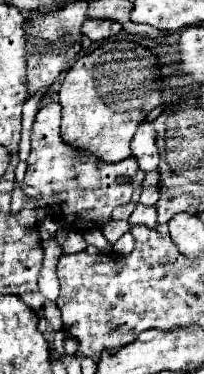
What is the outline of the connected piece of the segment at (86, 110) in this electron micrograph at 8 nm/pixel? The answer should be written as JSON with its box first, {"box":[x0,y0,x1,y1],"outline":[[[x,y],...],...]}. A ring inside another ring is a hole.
{"box":[59,57,147,163],"outline":[[[81,57],[65,75],[59,89],[59,103],[63,107],[61,117],[61,137],[77,149],[91,151],[101,161],[117,163],[131,155],[129,143],[137,131],[137,125],[147,117],[145,111],[113,111],[101,95],[97,95],[97,79],[93,79],[93,59]]]}

